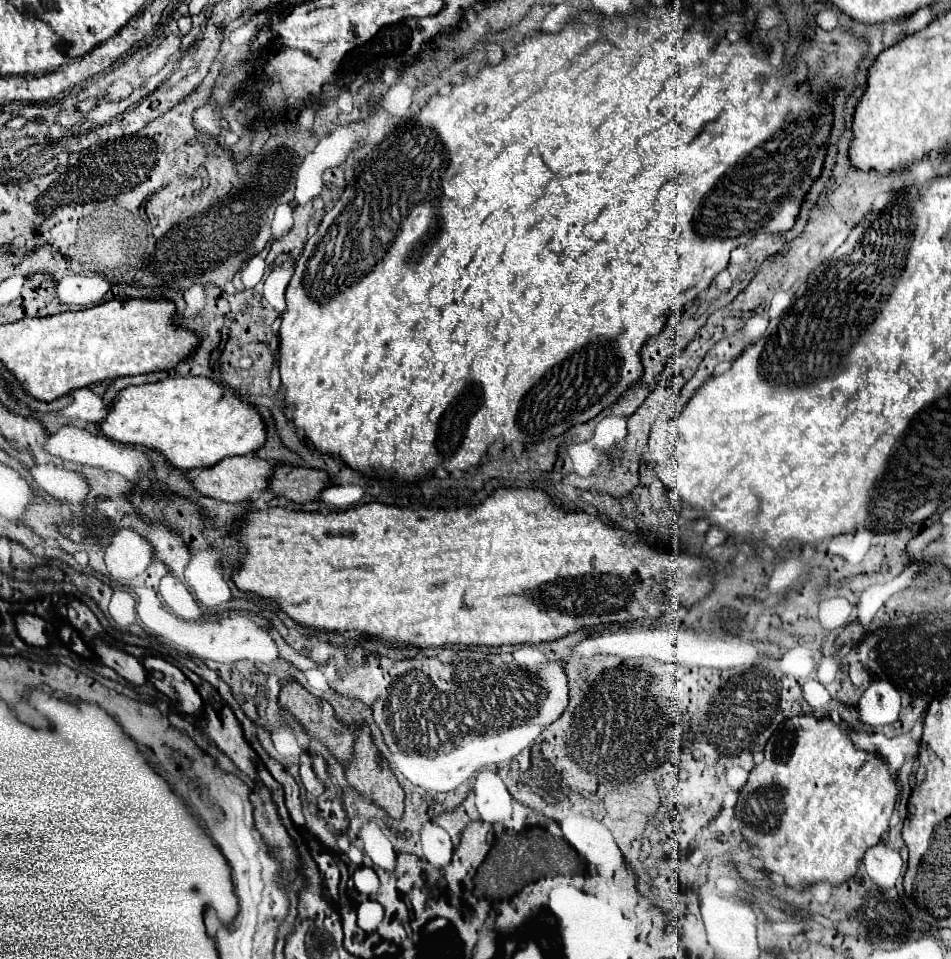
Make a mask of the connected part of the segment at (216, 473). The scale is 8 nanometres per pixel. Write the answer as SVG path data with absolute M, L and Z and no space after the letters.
M252 454L248 456L234 456L224 458L216 466L204 468L204 470L192 470L188 476L194 490L198 490L202 496L216 498L222 502L244 502L254 492L264 492L268 486L268 476L272 474L272 464L266 460L260 460Z

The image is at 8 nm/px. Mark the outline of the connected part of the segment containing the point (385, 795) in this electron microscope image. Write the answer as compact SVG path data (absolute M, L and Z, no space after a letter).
M366 728L358 730L356 734L356 742L354 742L354 758L346 770L346 780L348 784L370 804L376 804L378 808L382 808L390 818L400 820L404 814L404 792L398 784L398 780L394 778L392 770L388 768L388 764L380 758L376 746L370 740L370 732Z

